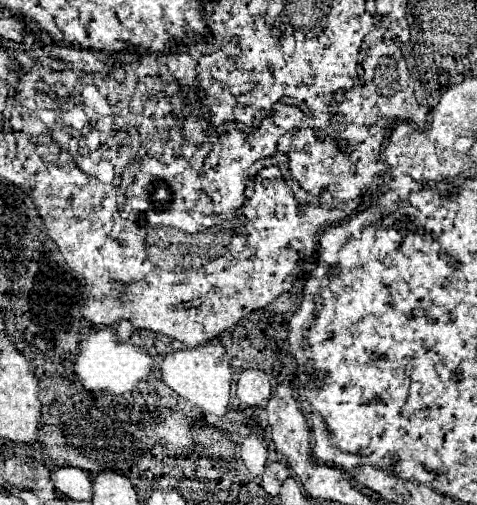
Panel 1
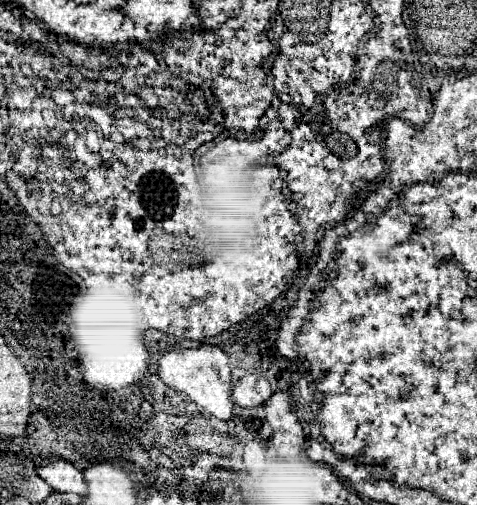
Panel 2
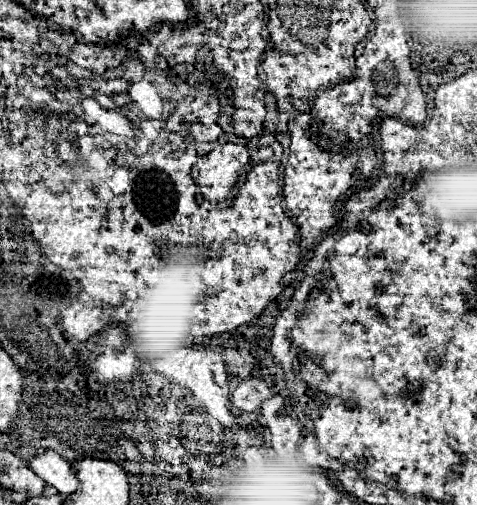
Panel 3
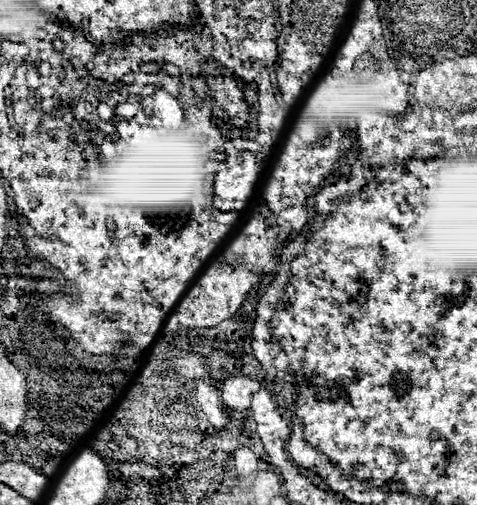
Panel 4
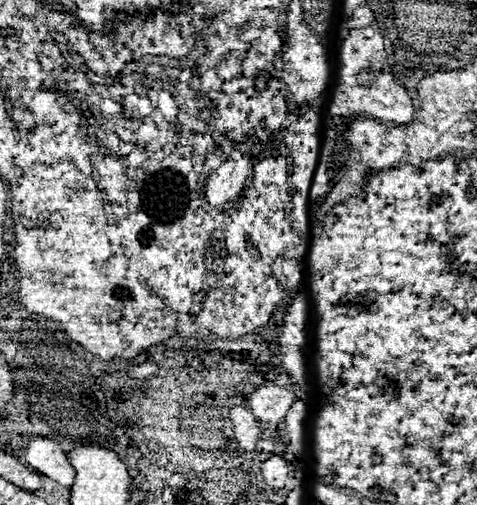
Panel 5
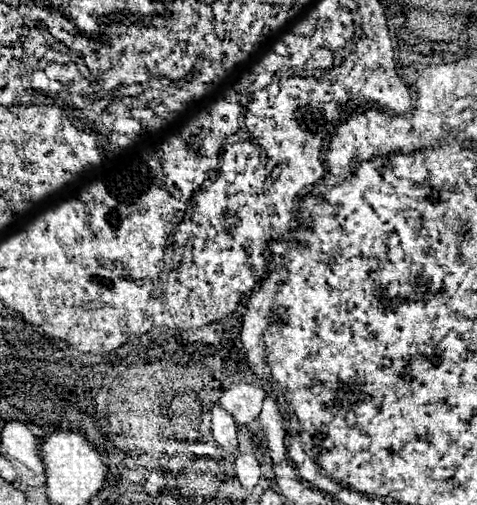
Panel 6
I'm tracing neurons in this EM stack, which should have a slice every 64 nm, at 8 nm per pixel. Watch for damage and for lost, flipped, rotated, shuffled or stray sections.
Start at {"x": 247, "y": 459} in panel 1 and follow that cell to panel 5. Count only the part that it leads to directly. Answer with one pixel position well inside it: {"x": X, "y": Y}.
{"x": 275, "y": 471}

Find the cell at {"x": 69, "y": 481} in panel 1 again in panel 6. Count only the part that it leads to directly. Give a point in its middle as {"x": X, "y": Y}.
{"x": 18, "y": 442}

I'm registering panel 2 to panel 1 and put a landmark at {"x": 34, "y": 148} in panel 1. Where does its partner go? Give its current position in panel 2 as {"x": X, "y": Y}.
{"x": 34, "y": 148}

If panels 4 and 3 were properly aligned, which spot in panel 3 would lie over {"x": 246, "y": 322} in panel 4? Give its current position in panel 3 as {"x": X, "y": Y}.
{"x": 261, "y": 330}

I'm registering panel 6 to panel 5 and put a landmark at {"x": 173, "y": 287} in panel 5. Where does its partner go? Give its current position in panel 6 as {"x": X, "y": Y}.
{"x": 144, "y": 271}

